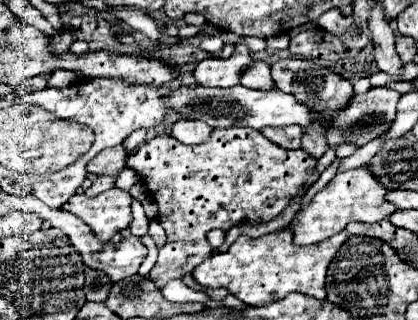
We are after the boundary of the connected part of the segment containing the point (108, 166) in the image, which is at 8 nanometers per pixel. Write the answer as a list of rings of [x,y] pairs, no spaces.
[[[123,145],[109,147],[109,149],[101,151],[87,165],[87,171],[93,173],[93,175],[113,175],[113,177],[117,177],[125,169],[125,159],[127,159],[127,151],[125,151]]]

